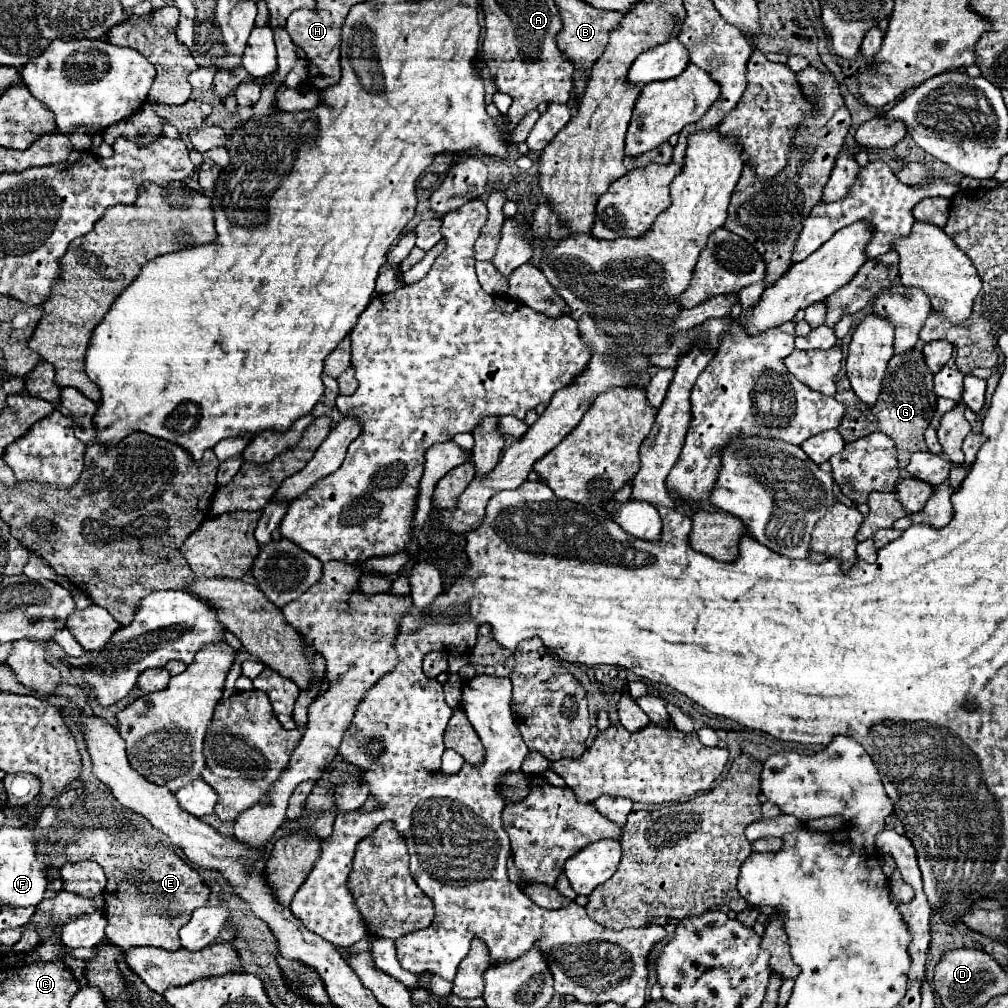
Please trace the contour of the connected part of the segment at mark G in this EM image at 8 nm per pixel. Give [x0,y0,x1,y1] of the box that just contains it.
[835,349,937,467]

